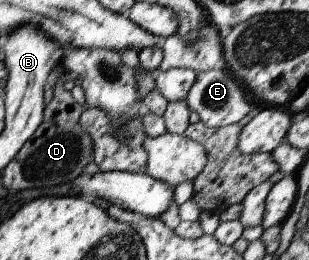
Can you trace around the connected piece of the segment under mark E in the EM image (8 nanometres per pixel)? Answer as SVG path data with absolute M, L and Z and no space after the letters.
M214 68L196 75L196 81L184 100L190 110L197 112L201 122L209 128L233 126L246 117L252 109L249 99L245 97L240 82L226 68Z

